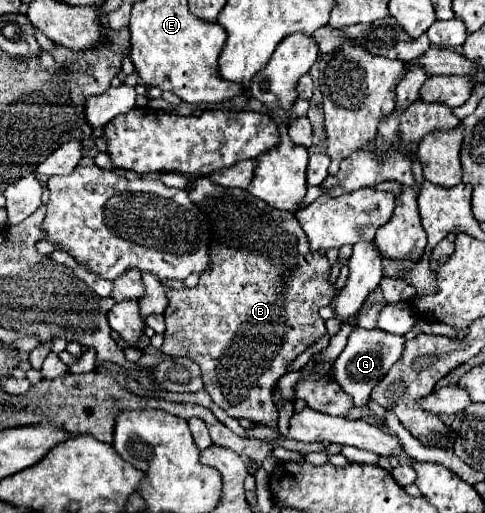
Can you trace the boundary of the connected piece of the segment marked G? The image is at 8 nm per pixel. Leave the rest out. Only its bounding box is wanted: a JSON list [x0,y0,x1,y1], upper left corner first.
[329,327,405,407]

